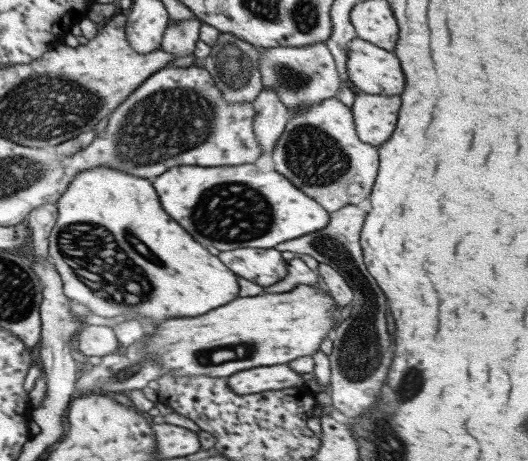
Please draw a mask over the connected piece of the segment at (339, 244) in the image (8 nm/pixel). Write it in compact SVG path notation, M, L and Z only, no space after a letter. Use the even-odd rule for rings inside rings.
M355 205L341 207L330 213L328 225L318 233L312 232L276 245L278 251L292 251L296 255L311 255L318 262L331 265L350 284L354 297L350 315L333 330L333 350L329 362L331 367L330 394L333 407L349 419L360 418L375 407L385 379L389 376L394 347L390 333L386 331L386 295L380 291L376 279L364 263L360 234L365 222L366 211Z

